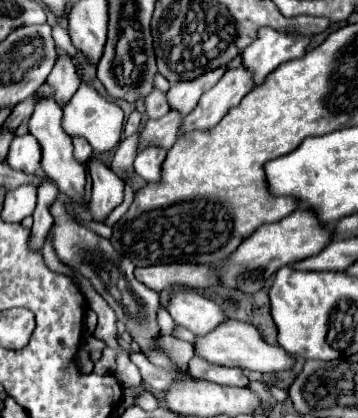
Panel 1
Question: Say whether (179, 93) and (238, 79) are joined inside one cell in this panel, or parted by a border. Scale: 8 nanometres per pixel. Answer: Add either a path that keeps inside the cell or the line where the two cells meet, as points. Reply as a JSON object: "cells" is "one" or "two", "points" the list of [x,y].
{"cells":"two","points":[[183,117],[192,112],[198,105],[202,94],[213,88],[226,71]]}

